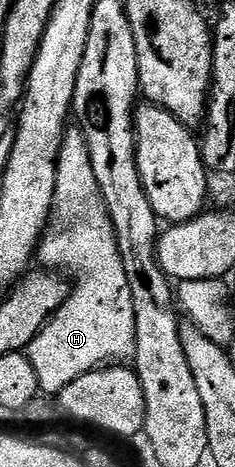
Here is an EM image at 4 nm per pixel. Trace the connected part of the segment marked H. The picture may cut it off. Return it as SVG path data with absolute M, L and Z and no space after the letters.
M77 127L67 128L60 153L57 155L54 206L50 208L48 226L36 255L39 260L42 258L43 268L53 269L74 278L70 295L64 305L60 305L57 313L46 320L46 324L28 348L30 364L32 369L36 369L39 392L43 396L54 397L84 373L96 371L99 367L113 364L115 361L133 360L136 349L136 312L132 310L132 289L128 289L128 273L124 273L124 261L118 252L116 233L102 200L100 185L96 185L96 173L92 173L87 142Z

